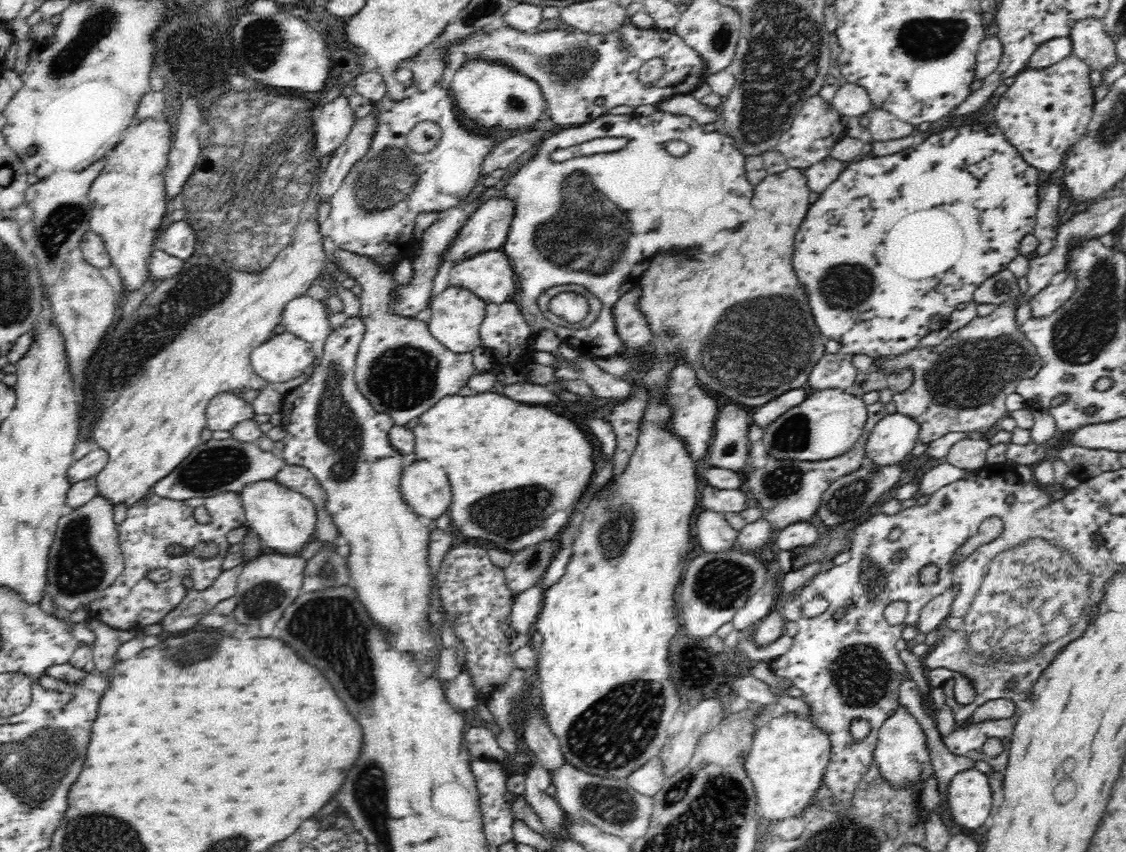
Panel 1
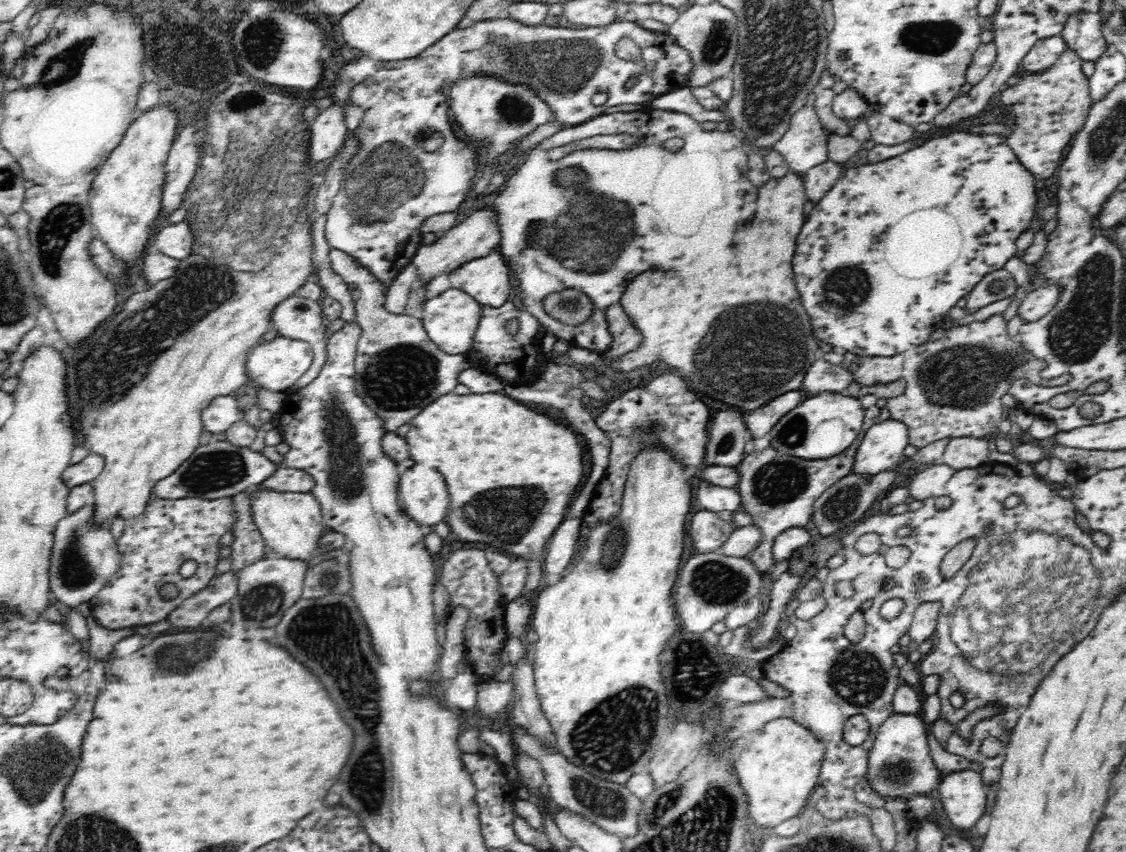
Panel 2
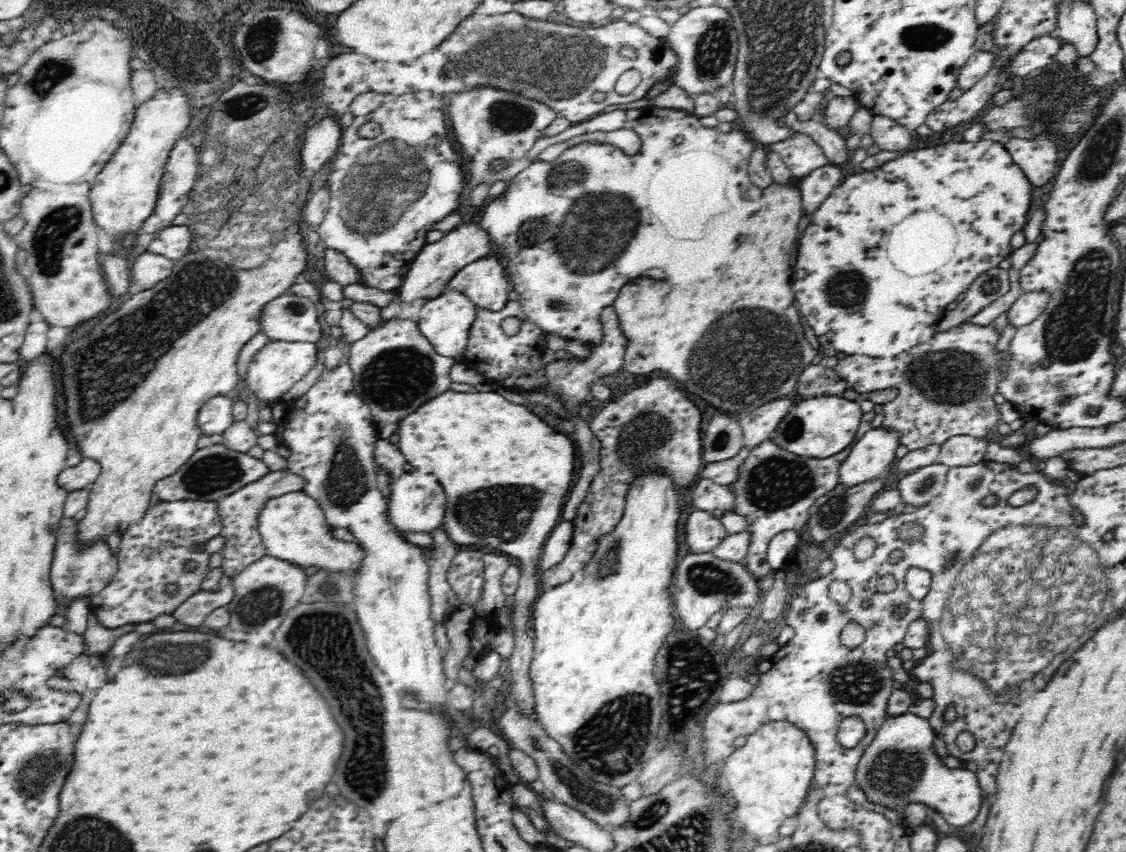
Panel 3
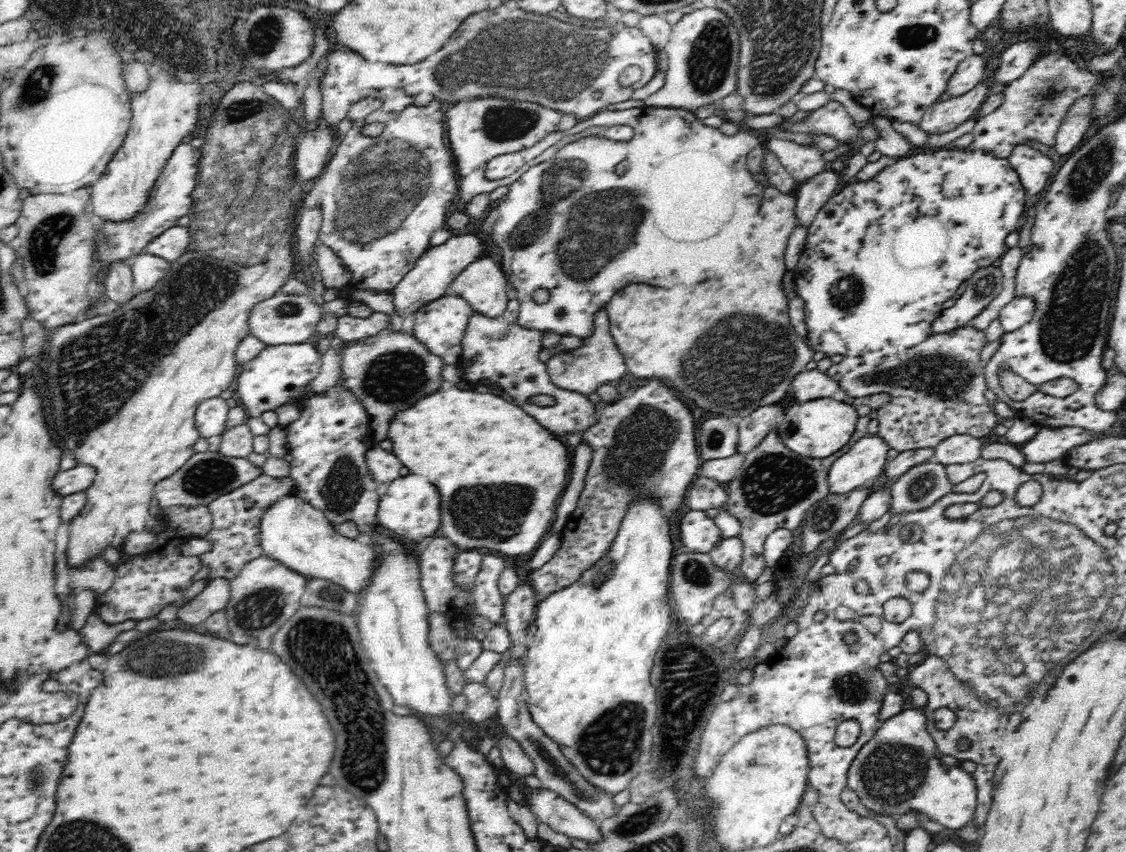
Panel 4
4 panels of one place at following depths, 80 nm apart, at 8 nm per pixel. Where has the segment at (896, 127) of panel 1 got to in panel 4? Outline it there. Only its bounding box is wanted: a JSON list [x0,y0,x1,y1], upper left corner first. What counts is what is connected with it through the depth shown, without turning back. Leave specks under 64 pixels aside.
[870,115,911,159]

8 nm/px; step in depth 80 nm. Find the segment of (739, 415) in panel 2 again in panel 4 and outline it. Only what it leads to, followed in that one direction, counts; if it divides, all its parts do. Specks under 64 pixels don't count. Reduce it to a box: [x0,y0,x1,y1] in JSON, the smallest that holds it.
[698,416,739,461]

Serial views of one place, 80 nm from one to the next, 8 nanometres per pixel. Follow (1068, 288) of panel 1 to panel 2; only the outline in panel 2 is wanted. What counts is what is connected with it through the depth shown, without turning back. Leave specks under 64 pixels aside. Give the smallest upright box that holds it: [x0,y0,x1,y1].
[1018,284,1064,322]

